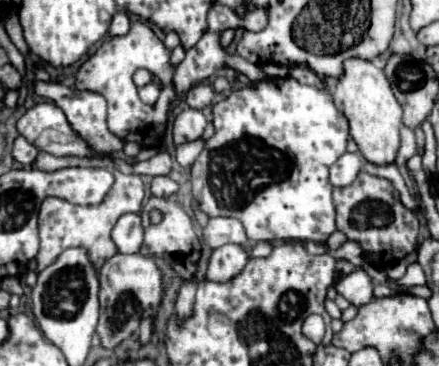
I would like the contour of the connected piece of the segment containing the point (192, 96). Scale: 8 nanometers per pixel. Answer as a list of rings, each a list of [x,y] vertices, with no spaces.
[[[200,83],[200,85],[194,85],[188,95],[186,95],[186,103],[192,107],[192,109],[204,109],[212,103],[212,97],[214,97],[214,91],[208,83]]]

